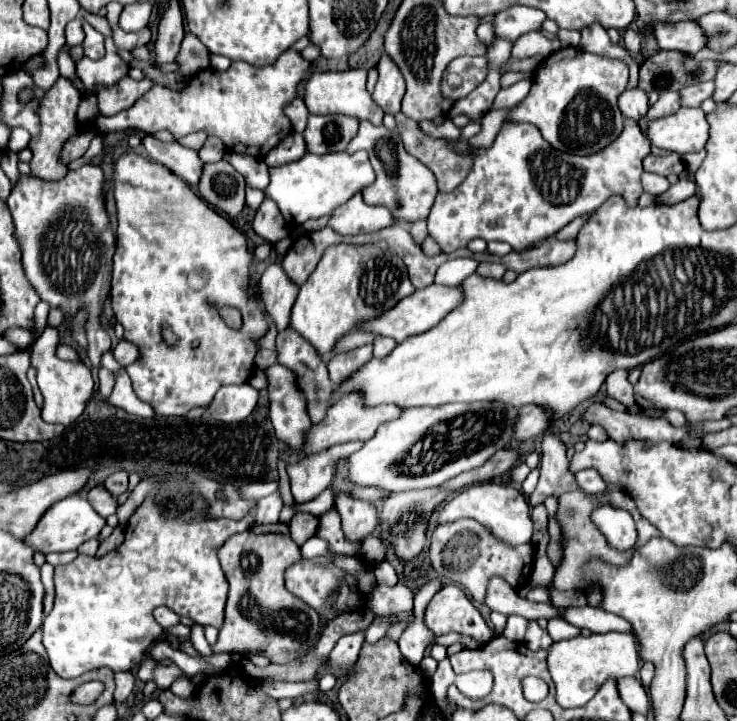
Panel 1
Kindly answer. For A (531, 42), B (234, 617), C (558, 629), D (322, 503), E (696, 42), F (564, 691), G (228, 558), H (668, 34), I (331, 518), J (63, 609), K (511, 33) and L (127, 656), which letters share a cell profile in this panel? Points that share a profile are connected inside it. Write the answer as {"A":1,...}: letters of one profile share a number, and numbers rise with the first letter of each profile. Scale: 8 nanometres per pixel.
{"A":1,"B":2,"C":3,"D":4,"E":5,"F":6,"G":2,"H":5,"I":7,"J":8,"K":9,"L":8}

